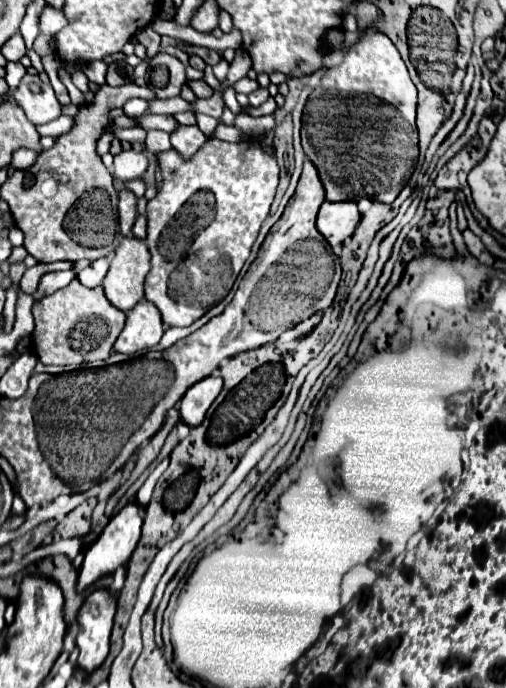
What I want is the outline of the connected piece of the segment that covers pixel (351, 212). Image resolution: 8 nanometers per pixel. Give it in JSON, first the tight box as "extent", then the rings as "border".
{"extent":[317,200,361,246],"border":[[[325,200],[317,214],[317,230],[325,236],[325,240],[331,246],[335,246],[353,234],[359,218],[361,216],[359,216],[357,204],[353,200],[349,200],[349,202]]]}

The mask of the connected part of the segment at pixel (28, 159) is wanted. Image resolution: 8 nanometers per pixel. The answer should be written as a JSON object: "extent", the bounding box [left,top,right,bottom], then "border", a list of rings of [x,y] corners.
{"extent":[11,148,37,168],"border":[[[19,148],[13,152],[13,160],[11,160],[11,168],[27,168],[29,164],[33,164],[33,160],[37,158],[35,150],[29,148]]]}

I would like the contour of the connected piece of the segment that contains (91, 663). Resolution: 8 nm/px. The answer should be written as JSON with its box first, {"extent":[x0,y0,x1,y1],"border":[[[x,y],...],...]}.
{"extent":[77,588,117,672],"border":[[[99,588],[93,590],[79,608],[77,622],[81,626],[81,632],[77,636],[79,646],[77,664],[87,672],[99,668],[109,654],[109,636],[113,628],[115,606],[117,606],[115,594],[107,588]]]}

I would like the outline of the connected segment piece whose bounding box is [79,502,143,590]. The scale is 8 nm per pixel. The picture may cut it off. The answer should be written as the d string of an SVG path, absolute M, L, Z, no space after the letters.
M129 502L125 504L111 520L109 524L103 528L103 532L99 534L99 538L85 550L85 558L79 570L79 590L85 590L89 584L93 584L97 578L101 578L103 574L115 572L117 566L127 564L133 548L137 546L137 540L141 536L141 524L143 524L143 516L141 516L141 506L137 502Z

